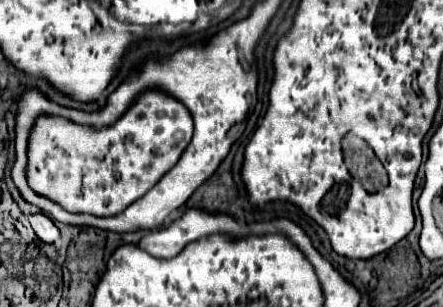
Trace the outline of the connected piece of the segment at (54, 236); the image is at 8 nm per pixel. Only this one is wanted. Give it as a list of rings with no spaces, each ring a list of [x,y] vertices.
[[[34,213],[30,215],[30,225],[36,231],[36,235],[44,241],[44,243],[56,243],[60,239],[60,231],[54,225],[54,221],[44,215],[44,213]]]

